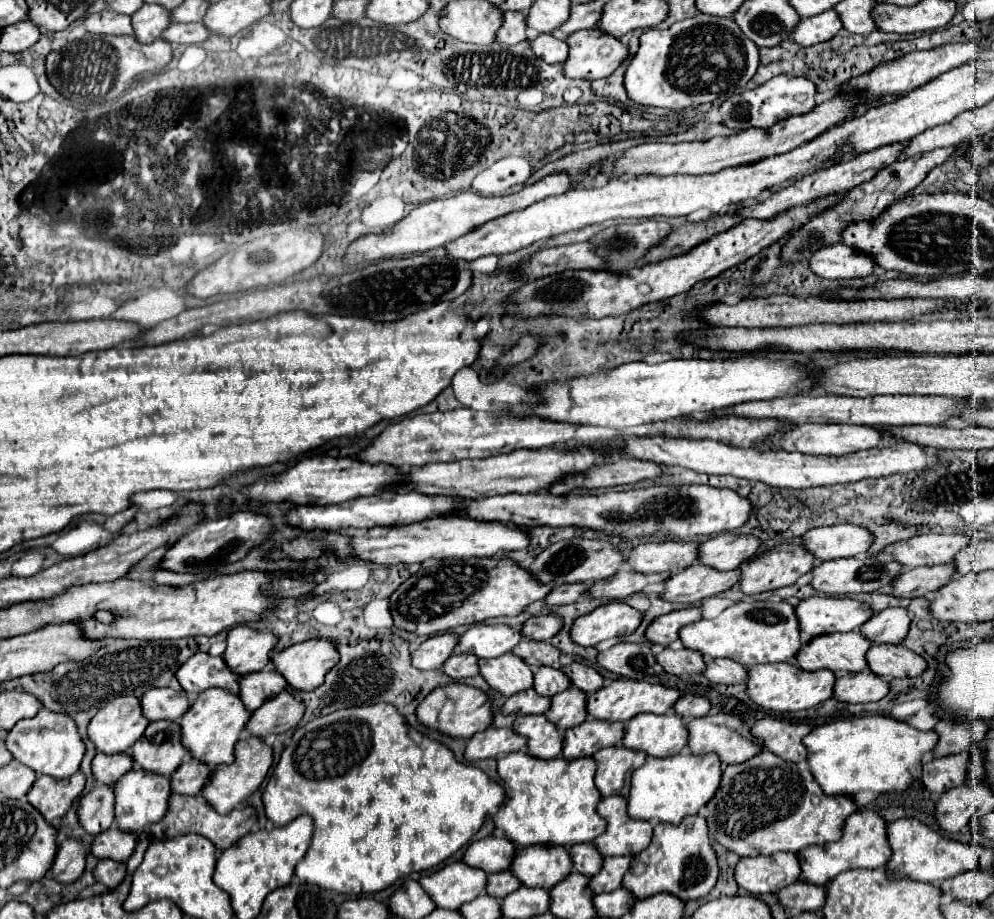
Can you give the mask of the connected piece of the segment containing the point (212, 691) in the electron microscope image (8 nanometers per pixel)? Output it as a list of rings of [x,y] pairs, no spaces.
[[[209,688],[201,692],[189,706],[189,710],[181,716],[181,744],[189,750],[189,754],[207,764],[233,764],[233,746],[237,742],[239,732],[245,728],[251,712],[245,710],[239,696],[229,694],[221,688]]]

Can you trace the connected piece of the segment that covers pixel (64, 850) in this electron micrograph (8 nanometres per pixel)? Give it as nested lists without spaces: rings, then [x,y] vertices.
[[[67,838],[57,848],[57,854],[55,854],[55,860],[53,860],[53,866],[51,866],[53,878],[61,884],[75,882],[83,874],[85,856],[87,856],[87,852],[83,850],[83,846],[77,840]]]

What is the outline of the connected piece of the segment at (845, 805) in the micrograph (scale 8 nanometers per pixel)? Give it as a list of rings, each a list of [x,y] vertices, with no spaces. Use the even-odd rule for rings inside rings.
[[[761,750],[747,762],[725,766],[721,784],[713,794],[713,800],[709,800],[705,808],[707,808],[709,838],[727,848],[729,852],[735,852],[737,856],[771,856],[775,852],[797,854],[801,848],[839,840],[845,818],[857,812],[857,806],[851,798],[823,794],[819,784],[813,780],[807,764],[785,762],[767,750]]]

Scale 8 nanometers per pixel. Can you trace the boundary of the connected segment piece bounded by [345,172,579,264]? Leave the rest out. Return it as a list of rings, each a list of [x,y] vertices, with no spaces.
[[[551,172],[547,176],[543,176],[541,180],[525,186],[521,192],[509,194],[509,196],[493,196],[493,198],[485,198],[479,196],[475,192],[463,192],[451,198],[443,198],[443,200],[433,200],[429,204],[423,204],[419,208],[415,208],[409,216],[405,216],[401,222],[397,222],[389,232],[385,234],[365,234],[359,240],[355,240],[351,244],[351,248],[347,250],[347,260],[351,260],[351,264],[361,262],[361,260],[381,260],[381,258],[401,258],[401,256],[409,256],[409,254],[419,254],[425,252],[429,248],[437,248],[443,246],[447,242],[453,242],[461,236],[465,236],[467,232],[471,232],[473,228],[479,228],[481,224],[495,220],[499,216],[517,212],[517,210],[525,210],[527,206],[547,198],[547,196],[559,196],[569,192],[571,188],[575,188],[579,184],[577,176],[571,176],[569,172]]]

